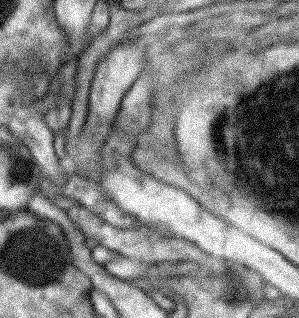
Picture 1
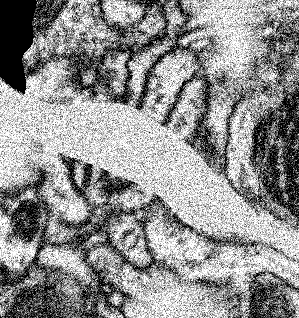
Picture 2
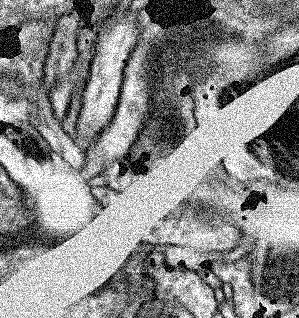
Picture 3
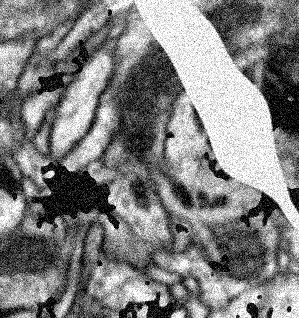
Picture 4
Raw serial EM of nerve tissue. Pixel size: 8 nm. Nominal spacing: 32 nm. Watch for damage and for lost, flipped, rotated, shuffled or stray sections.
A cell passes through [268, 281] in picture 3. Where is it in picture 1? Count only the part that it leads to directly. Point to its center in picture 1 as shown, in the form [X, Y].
[217, 304]

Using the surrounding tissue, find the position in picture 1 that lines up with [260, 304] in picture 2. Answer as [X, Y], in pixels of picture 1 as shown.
[226, 287]

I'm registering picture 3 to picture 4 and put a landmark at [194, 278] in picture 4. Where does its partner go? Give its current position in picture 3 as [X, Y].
[232, 288]

